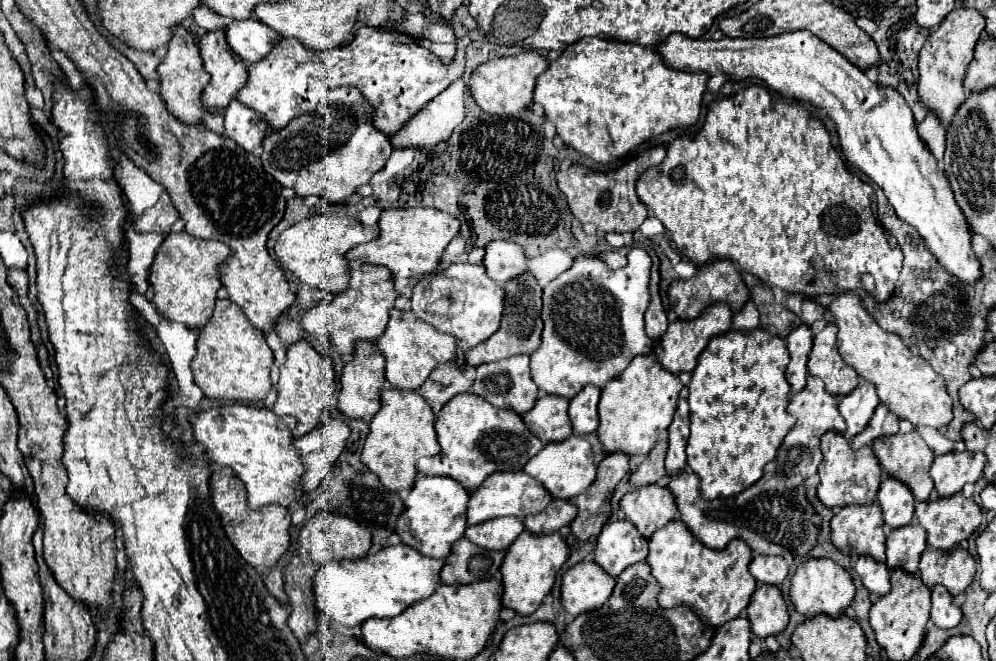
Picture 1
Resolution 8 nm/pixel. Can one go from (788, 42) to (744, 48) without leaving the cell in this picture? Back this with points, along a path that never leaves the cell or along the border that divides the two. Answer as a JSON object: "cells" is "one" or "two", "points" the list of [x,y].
{"cells":"one","points":[[765,45]]}

